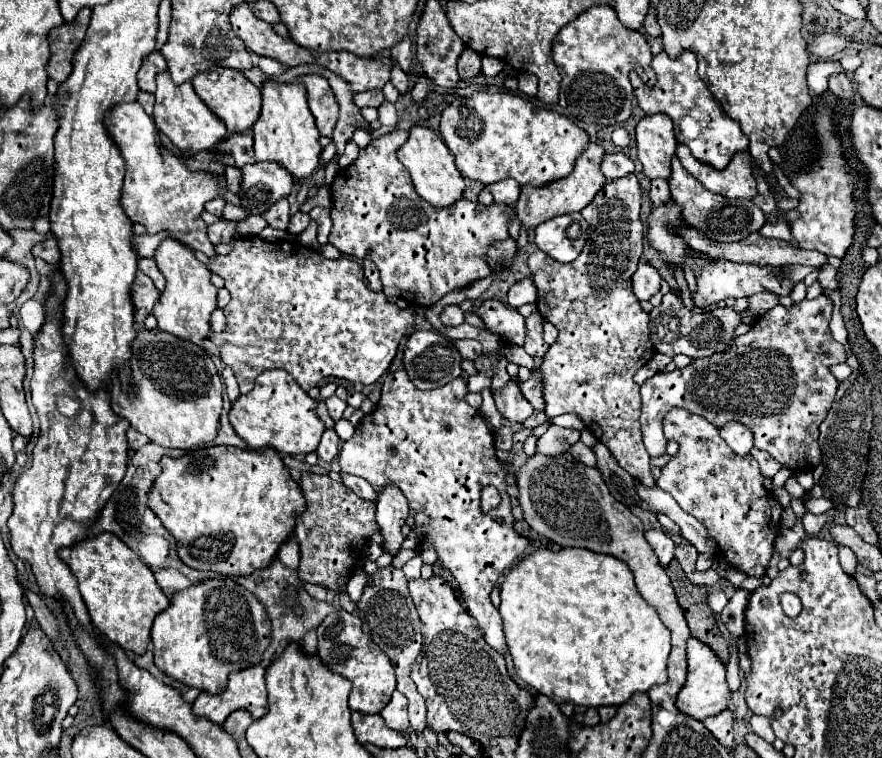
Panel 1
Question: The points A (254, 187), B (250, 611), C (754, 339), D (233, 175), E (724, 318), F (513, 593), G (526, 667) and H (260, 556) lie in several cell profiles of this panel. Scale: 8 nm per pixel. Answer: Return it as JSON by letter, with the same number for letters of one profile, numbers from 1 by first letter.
{"A":1,"B":2,"C":3,"D":4,"E":5,"F":6,"G":6,"H":7}

